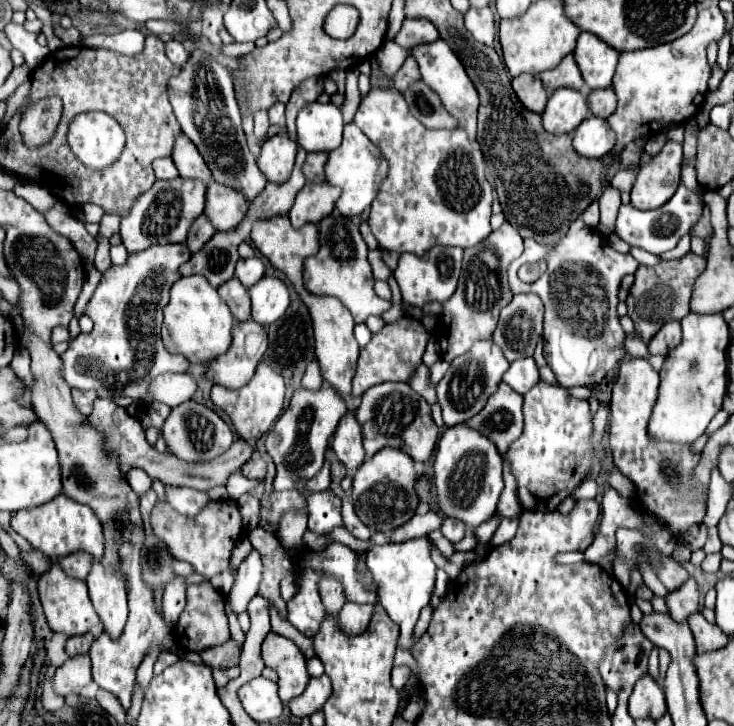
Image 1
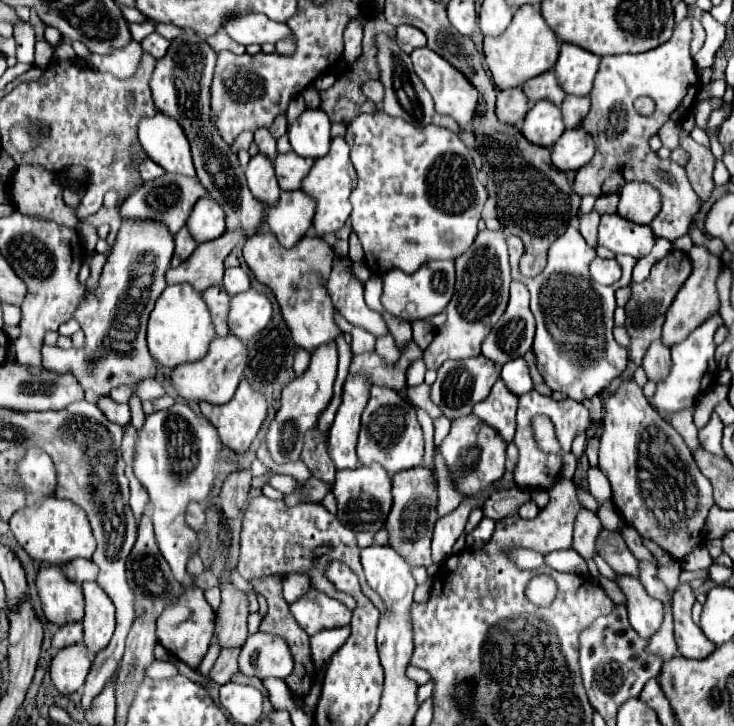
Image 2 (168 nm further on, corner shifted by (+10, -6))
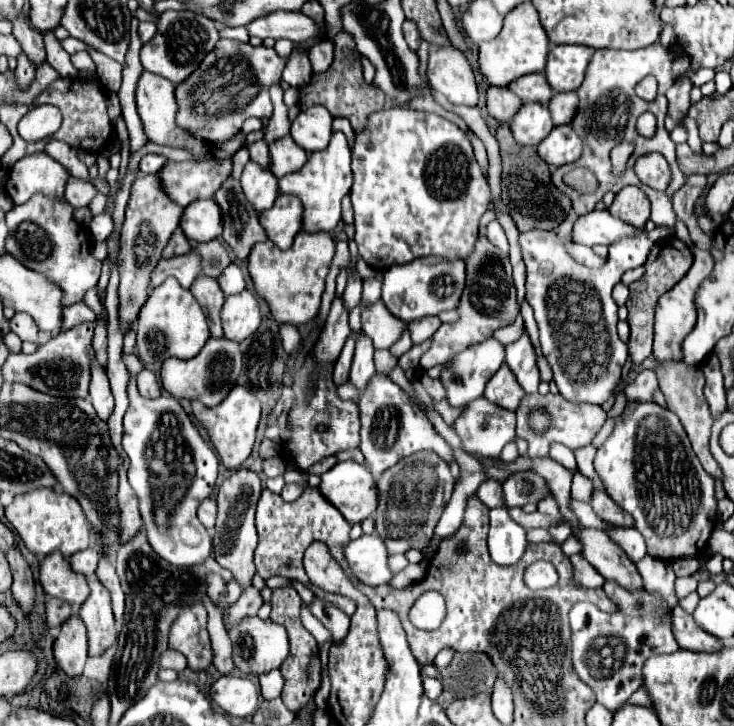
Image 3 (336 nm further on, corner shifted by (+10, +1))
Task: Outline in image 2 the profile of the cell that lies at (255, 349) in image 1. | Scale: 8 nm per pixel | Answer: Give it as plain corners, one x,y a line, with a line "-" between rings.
228,335
224,339
216,337
210,343
210,349
204,359
174,367
170,375
170,383
176,389
176,393
186,401
208,401
214,405
222,405
234,397
234,391
240,383
246,365
248,365
248,349
238,337
234,335

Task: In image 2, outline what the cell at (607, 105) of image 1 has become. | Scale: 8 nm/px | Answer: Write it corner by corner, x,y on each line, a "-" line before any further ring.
566,95
566,99
560,105
560,109
562,109
562,121
564,121
566,129
580,127
582,119
586,117
586,111
590,109
590,97

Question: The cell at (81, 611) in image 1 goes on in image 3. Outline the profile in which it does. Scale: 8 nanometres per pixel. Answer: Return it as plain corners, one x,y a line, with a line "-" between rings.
52,552
40,562
40,584
48,596
68,604
84,604
90,588
82,574
76,574
60,552

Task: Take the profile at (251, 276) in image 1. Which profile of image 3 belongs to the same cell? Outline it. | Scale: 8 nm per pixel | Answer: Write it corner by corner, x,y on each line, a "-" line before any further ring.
230,264
230,266
218,276
218,284
220,284
220,288
222,288
222,292
224,292
226,296
238,294
238,292
242,292
242,290
246,288
242,270
240,270
236,264

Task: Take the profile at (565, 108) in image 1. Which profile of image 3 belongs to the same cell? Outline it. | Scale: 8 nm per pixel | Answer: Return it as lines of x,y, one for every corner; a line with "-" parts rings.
538,102
524,104
510,124
514,140
522,146
538,146
552,128
554,124
548,106

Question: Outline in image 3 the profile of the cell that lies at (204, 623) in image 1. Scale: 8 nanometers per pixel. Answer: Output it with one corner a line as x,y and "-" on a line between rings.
202,602
182,608
168,632
168,646
186,656
188,668
206,670
212,664
212,648
206,630
206,610

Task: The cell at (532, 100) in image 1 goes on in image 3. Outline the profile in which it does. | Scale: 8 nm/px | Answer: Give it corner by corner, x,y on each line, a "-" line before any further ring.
500,86
488,88
488,112
496,122
510,124
510,120
516,116
520,106
522,100
518,100
518,96
514,96
514,92
510,92
508,88
500,88

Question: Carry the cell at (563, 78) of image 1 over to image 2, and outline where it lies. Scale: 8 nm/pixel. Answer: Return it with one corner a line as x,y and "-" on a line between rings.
552,71
542,73
542,75
532,77
530,81
526,81
522,85
522,91
526,93
526,97
528,97
530,103
548,99
550,103
560,105
564,101
564,97
566,97
566,93
562,89
558,89
558,81
554,79
554,73

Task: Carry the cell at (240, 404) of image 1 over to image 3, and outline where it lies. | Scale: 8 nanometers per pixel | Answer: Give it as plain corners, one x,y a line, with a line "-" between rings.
234,386
230,390
230,394
222,400
222,404
218,404
214,408
206,408
202,402
194,400
192,410
194,410
194,416
206,428
210,442
214,444
214,448
216,448
216,452
226,468
236,468
250,456
252,446
254,446
258,420
260,420
260,410
262,410
260,400
252,392
248,392
244,386

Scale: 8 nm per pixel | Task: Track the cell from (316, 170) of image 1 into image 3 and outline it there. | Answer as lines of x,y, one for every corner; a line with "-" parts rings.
284,136
270,144
270,172
280,180
286,174
300,170
308,160
308,154
294,144
292,136

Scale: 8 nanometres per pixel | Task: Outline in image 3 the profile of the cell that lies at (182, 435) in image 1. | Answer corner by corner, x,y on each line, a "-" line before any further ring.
130,375
130,408
124,416
122,440
130,458
128,482
140,498
142,520
154,552
174,566
194,566
212,552
212,538
196,518
196,508
216,484
218,456
176,398
142,398
136,380
136,375

